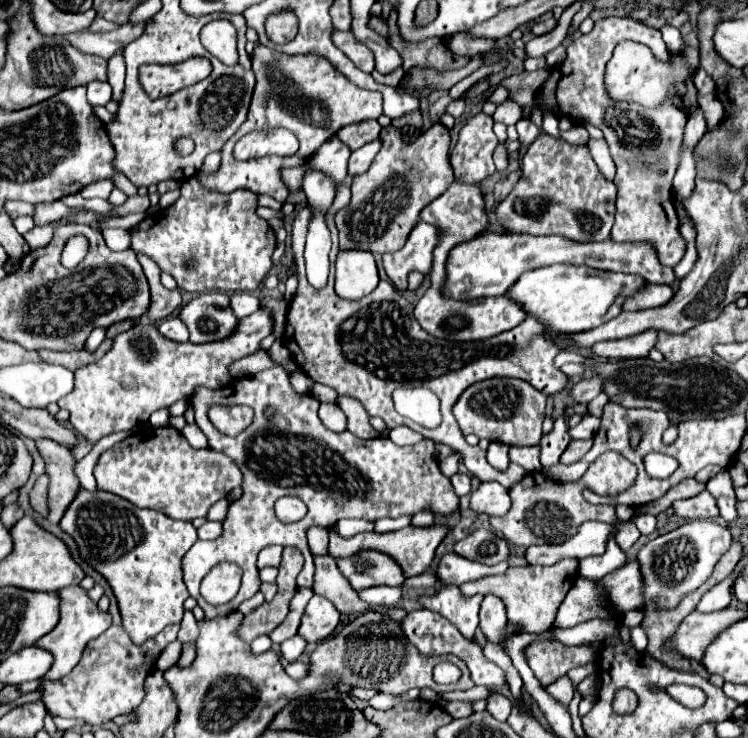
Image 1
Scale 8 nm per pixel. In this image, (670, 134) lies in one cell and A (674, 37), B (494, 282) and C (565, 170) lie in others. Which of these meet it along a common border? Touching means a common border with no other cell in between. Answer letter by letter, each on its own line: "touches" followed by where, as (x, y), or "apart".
A: touches (664, 41)
B: touches (644, 241)
C: touches (615, 208)

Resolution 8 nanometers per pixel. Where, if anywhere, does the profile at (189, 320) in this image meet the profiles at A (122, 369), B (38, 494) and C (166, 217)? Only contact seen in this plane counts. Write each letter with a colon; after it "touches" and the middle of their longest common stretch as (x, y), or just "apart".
A: touches (217, 340)
B: apart
C: touches (213, 291)

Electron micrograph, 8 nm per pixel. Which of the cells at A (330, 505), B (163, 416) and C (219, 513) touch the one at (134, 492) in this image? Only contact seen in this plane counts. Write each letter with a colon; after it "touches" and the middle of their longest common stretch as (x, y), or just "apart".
A: touches (229, 458)
B: touches (157, 427)
C: touches (212, 505)

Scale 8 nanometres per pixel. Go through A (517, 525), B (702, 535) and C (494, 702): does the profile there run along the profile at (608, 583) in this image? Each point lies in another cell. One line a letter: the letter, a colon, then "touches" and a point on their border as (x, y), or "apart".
A: apart
B: touches (641, 577)
C: apart

